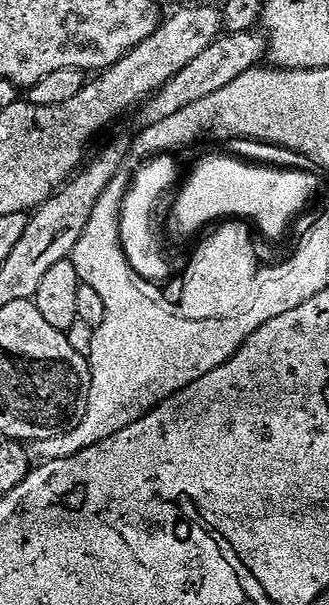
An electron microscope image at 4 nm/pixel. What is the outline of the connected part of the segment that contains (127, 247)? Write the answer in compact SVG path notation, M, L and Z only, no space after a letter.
M167 152L154 155L136 167L130 177L129 187L125 192L124 199L121 201L120 244L132 270L136 272L141 281L146 283L161 282L169 276L169 262L155 238L152 222L153 212L161 194L171 187L177 178L177 164L173 157L175 156Z

